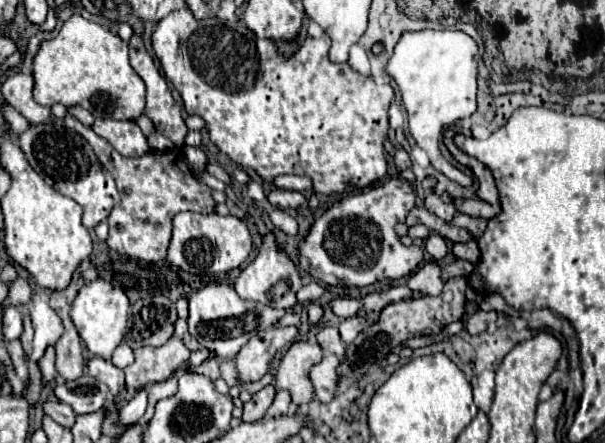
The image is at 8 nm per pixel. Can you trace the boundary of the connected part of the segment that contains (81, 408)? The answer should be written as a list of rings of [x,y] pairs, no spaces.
[[[83,374],[71,382],[59,382],[55,386],[55,396],[59,402],[69,404],[75,414],[91,414],[99,412],[105,406],[107,386],[103,386],[93,376]]]

